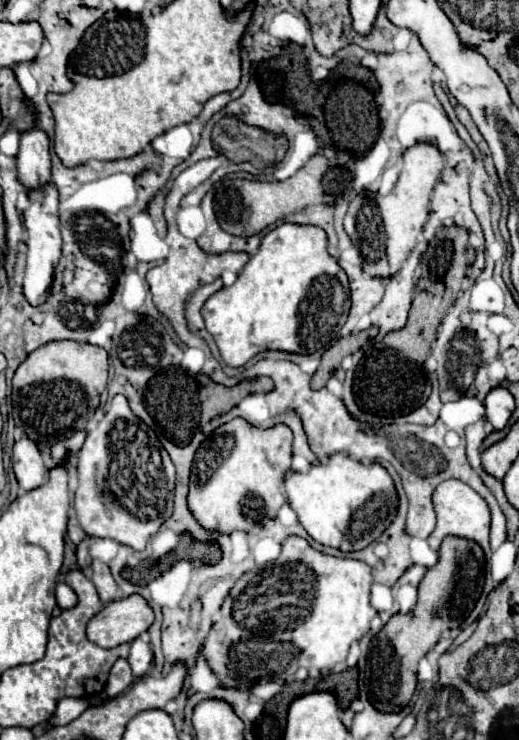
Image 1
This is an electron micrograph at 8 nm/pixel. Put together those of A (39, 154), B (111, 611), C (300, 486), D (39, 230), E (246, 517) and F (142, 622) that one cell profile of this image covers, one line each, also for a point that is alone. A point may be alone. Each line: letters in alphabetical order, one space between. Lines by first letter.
A
B F
C
D
E

